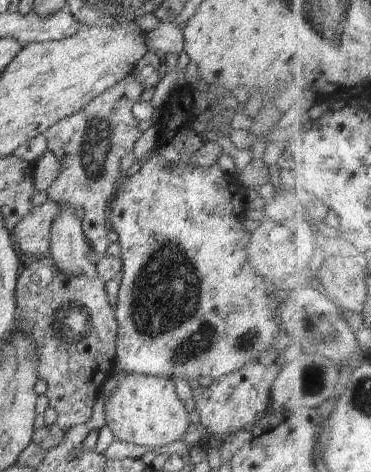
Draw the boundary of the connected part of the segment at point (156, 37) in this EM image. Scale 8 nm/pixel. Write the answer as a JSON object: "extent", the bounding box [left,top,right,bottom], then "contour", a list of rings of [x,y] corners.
{"extent":[144,23,184,54],"contour":[[[162,23],[152,32],[144,33],[145,46],[156,54],[180,54],[184,49],[184,30],[174,23]]]}

